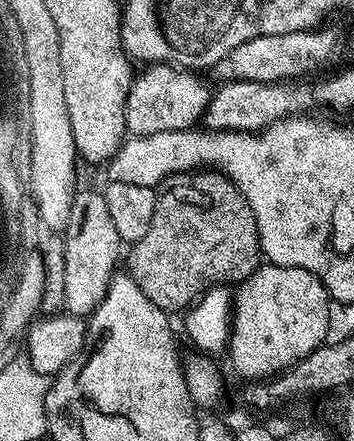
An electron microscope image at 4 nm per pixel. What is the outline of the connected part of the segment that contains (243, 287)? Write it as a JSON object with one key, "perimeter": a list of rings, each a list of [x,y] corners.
{"perimeter":[[[262,264],[245,282],[239,283],[235,290],[232,303],[233,324],[228,335],[226,355],[232,361],[233,368],[247,380],[268,380],[277,374],[283,374],[288,367],[301,362],[310,352],[328,341],[332,302],[327,288],[318,280],[318,276],[306,272],[306,268]]]}

